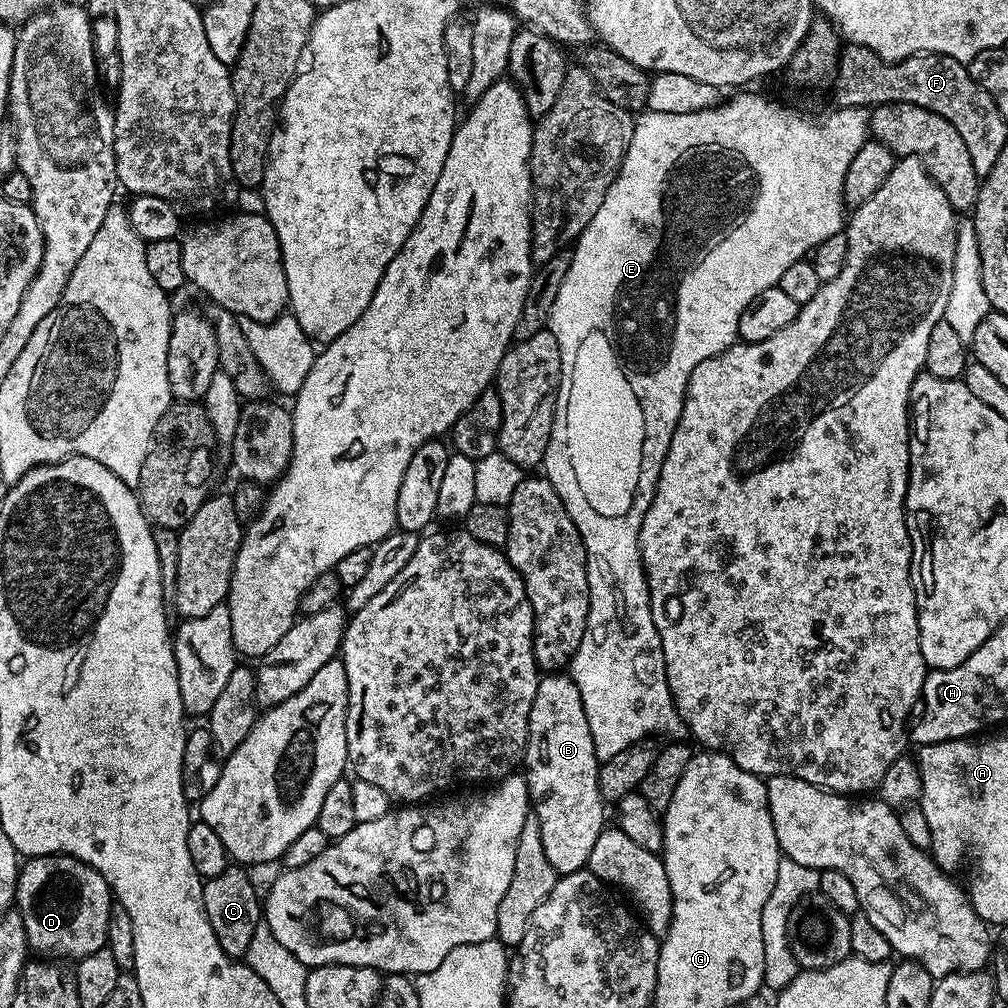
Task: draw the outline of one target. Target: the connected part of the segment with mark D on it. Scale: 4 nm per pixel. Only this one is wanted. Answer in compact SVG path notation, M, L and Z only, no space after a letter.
M33 856L25 859L20 865L14 908L22 918L28 947L37 957L63 958L65 961L72 960L68 962L79 962L84 956L105 951L108 942L106 922L113 903L112 890L102 878L102 874L98 874L98 870L86 866L73 856Z

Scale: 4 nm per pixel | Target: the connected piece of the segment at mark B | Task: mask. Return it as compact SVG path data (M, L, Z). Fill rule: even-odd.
M563 671L541 675L540 685L534 694L534 706L530 706L528 751L524 754L524 764L528 768L526 779L530 808L540 823L542 846L550 866L554 866L560 876L579 872L587 865L590 850L594 850L598 834L602 834L606 827L606 801L598 790L601 763L594 750L594 738L590 738L590 722L586 722L586 706L582 706L582 694L571 675Z

